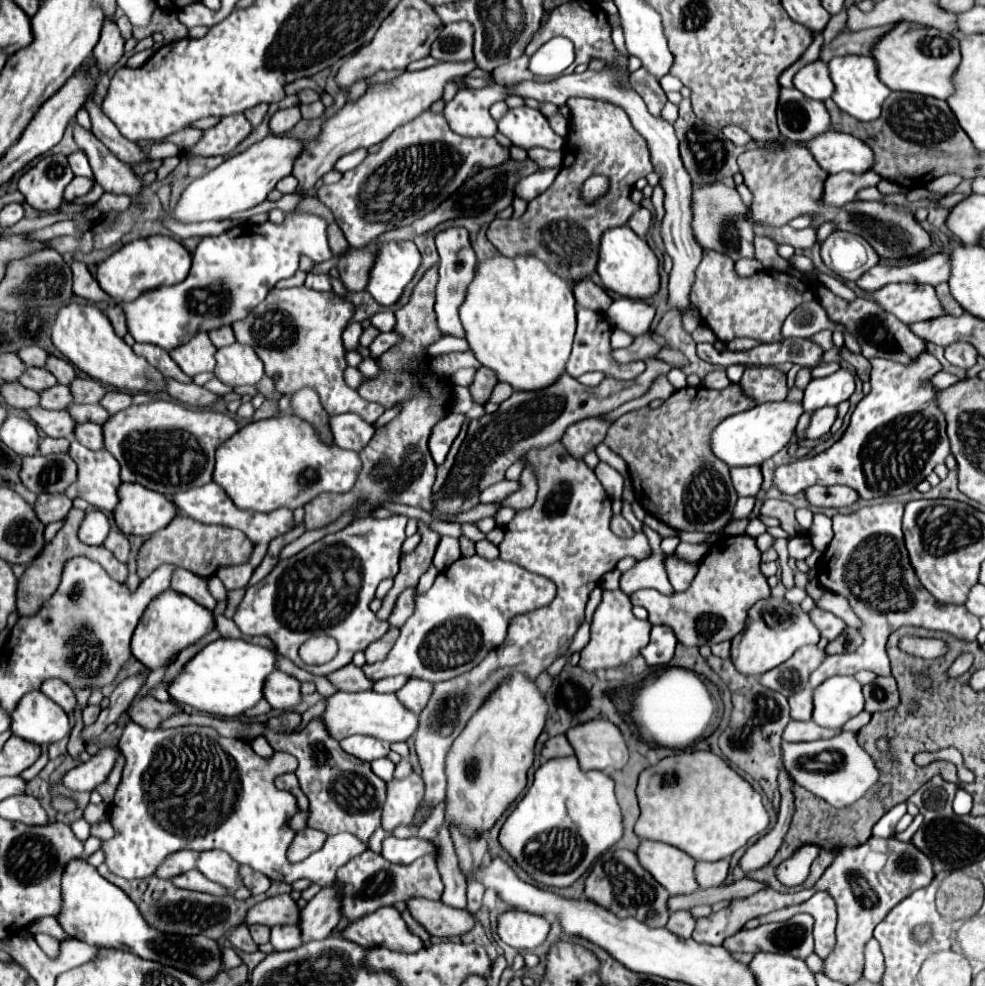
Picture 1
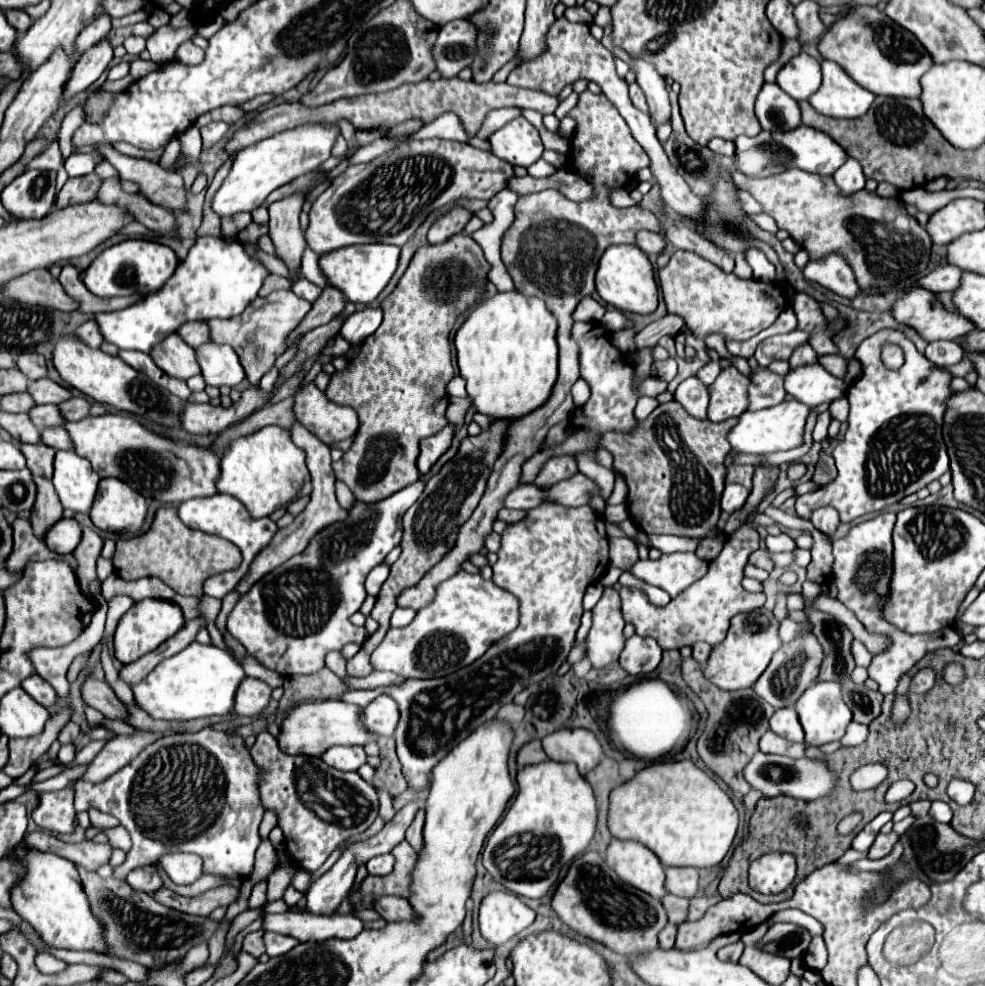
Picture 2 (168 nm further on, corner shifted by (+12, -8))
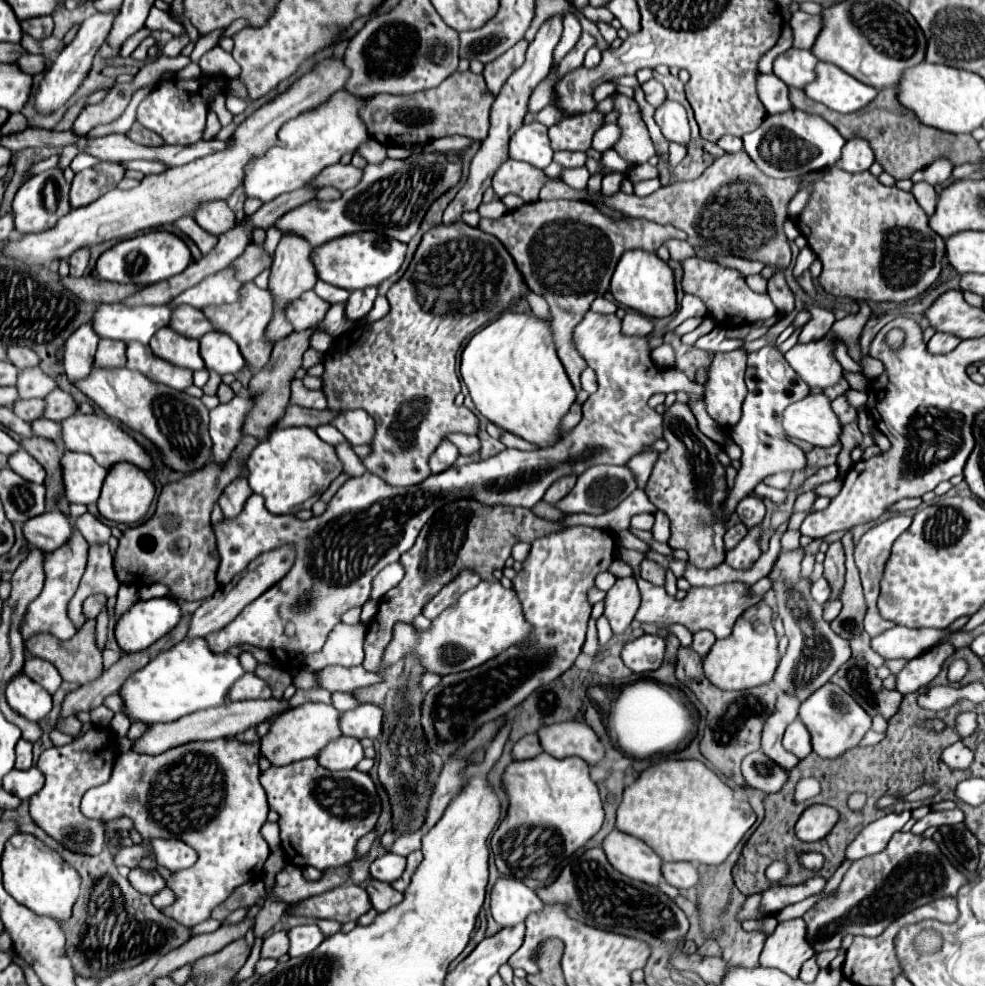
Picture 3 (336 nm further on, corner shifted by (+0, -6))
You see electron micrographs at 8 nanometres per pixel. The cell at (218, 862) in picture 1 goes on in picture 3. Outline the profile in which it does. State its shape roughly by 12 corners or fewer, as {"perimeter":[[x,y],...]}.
{"perimeter":[[152,838],[156,862],[172,872],[198,858],[182,840]]}

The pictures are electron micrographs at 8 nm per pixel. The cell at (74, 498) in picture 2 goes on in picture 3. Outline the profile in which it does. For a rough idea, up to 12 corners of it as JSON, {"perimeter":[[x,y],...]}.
{"perimeter":[[64,452],[70,504],[94,504],[108,474],[92,456]]}

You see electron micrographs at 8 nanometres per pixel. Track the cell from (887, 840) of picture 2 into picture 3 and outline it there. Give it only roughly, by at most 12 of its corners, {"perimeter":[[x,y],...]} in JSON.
{"perimeter":[[896,832],[804,914],[816,952],[880,936],[968,878],[932,838]]}

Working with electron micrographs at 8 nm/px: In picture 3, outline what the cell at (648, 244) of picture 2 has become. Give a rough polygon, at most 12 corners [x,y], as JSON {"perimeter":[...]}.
{"perimeter":[[668,240],[670,258],[678,262],[696,256],[686,240]]}

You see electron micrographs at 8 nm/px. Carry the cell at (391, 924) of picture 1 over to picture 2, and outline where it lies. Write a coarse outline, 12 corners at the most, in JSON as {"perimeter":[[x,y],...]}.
{"perimeter":[[300,910],[264,914],[264,932],[298,942],[354,938],[354,916],[314,918]]}

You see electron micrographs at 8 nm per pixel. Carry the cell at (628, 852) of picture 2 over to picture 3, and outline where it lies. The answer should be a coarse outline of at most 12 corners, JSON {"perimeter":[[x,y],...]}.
{"perimeter":[[612,830],[602,848],[624,876],[652,886],[662,858],[640,838]]}

